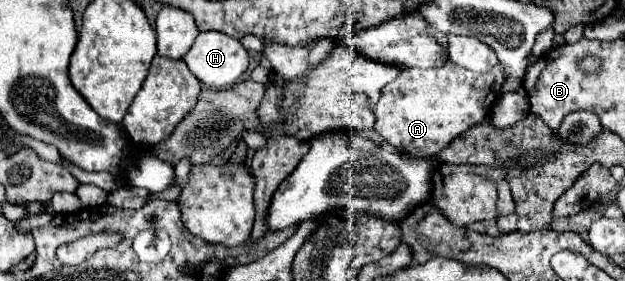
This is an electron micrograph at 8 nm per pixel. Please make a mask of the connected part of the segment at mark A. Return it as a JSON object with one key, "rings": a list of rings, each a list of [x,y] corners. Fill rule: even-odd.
{"rings":[[[452,61],[432,69],[404,69],[382,89],[382,97],[374,109],[374,129],[400,153],[410,157],[432,157],[454,137],[478,121],[484,121],[496,99],[498,93],[492,89],[488,77],[462,69]]]}

